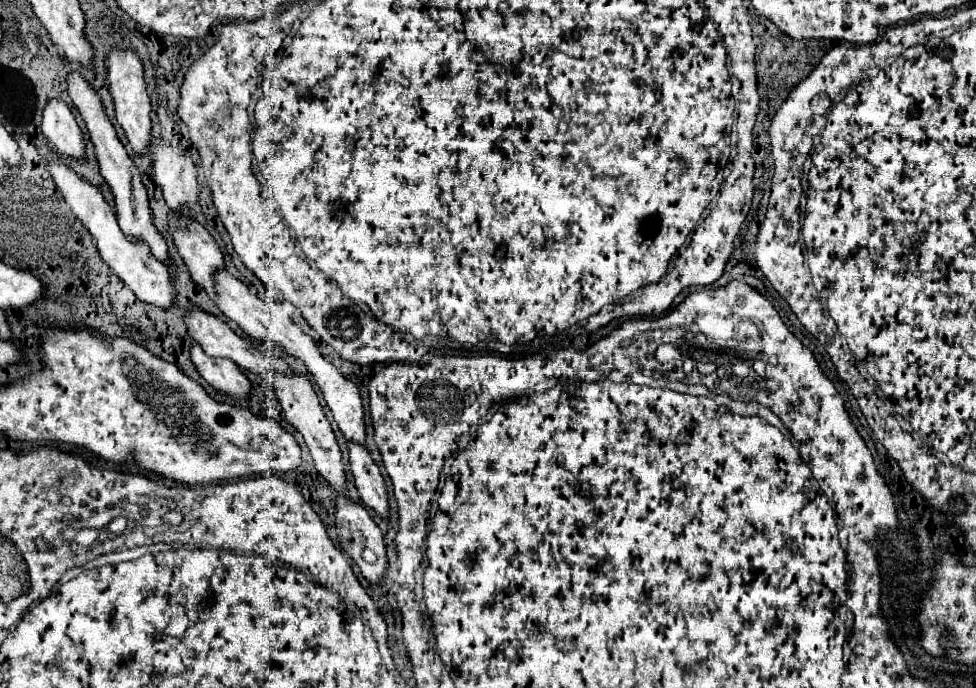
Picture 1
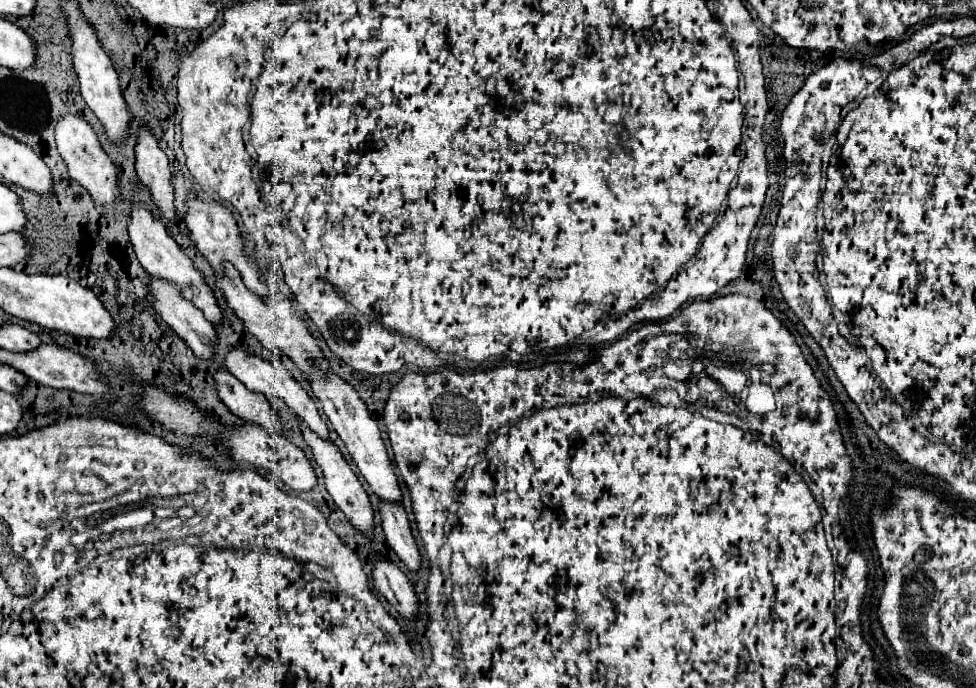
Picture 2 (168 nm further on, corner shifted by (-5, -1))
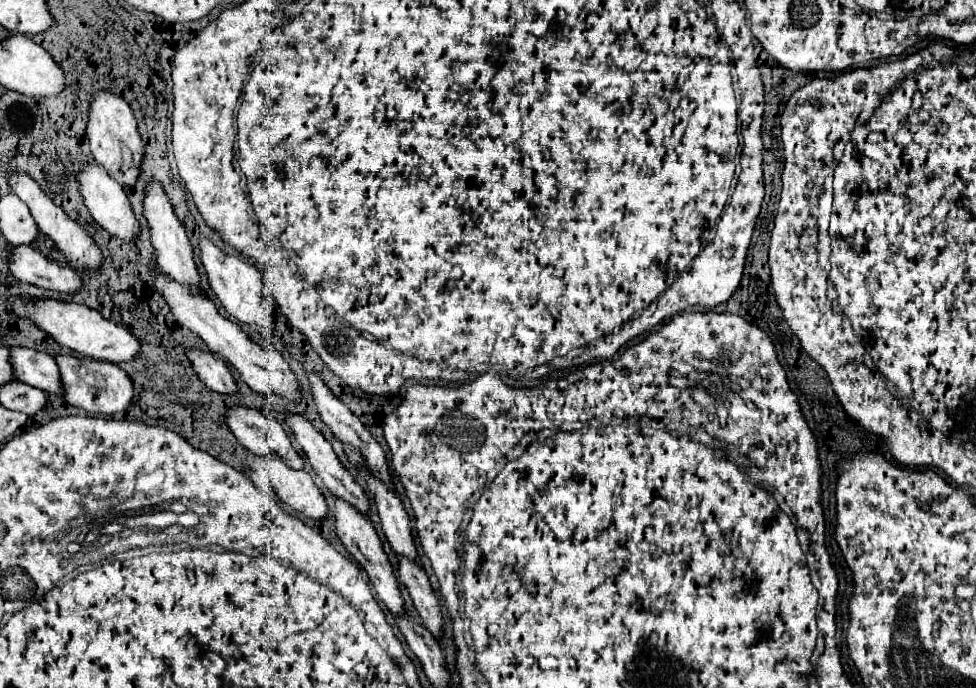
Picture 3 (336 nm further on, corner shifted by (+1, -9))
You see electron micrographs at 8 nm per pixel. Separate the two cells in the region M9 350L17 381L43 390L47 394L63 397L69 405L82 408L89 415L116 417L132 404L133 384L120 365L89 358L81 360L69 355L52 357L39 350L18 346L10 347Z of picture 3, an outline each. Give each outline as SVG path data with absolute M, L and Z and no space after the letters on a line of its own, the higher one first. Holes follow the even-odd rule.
M10 347L11 361L17 381L43 390L47 394L64 397L59 366L55 357L45 352L23 347Z
M69 355L55 356L63 384L64 400L76 408L82 408L89 415L116 417L124 413L133 401L134 390L131 378L120 367L112 362L95 359L78 359Z

